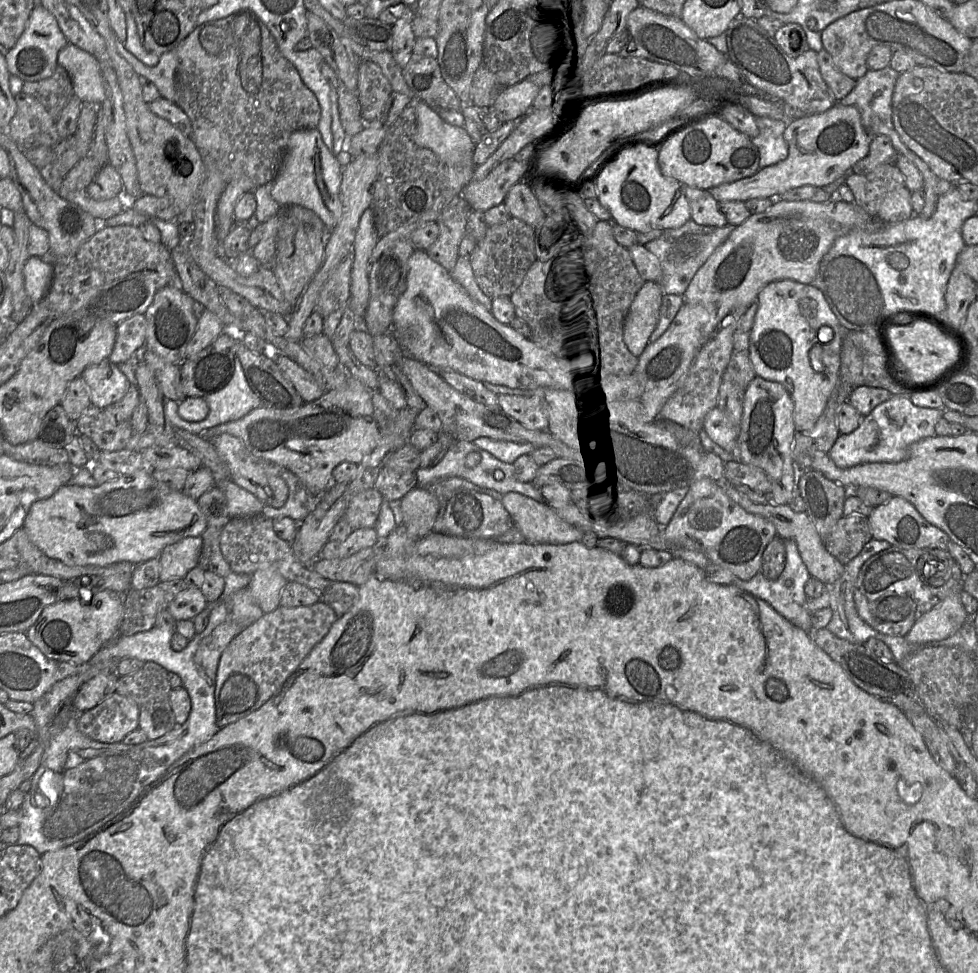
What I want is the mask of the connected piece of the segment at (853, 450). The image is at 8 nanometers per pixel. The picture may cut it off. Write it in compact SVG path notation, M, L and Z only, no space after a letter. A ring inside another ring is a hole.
M892 395L866 415L857 429L849 434L840 434L828 454L840 468L863 463L900 462L907 458L911 444L923 438L937 436L935 424L946 410L949 409L918 407L904 395Z

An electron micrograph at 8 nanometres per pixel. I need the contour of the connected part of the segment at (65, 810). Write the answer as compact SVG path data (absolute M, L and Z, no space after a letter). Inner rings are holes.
M246 587L215 603L207 616L205 629L201 633L195 634L182 651L175 651L171 647L171 638L176 632L176 627L161 629L154 626L150 630L133 636L118 635L115 641L105 645L92 656L86 665L107 664L125 657L133 657L143 662L158 663L168 671L180 676L191 699L191 710L188 719L181 725L176 724L173 730L157 739L147 740L136 745L124 744L122 741L117 743L99 742L83 734L78 729L78 718L72 718L67 726L50 740L48 725L64 704L73 701L82 685L79 675L69 676L56 682L41 698L34 702L31 715L38 728L38 736L35 739L44 743L44 753L38 769L31 778L31 788L25 793L21 805L22 818L18 825L20 836L17 844L30 845L42 855L84 839L87 835L127 810L142 792L160 778L176 760L194 747L212 738L220 730L216 723L215 686L221 654L233 638L256 622L262 615L262 610L254 602L249 589Z

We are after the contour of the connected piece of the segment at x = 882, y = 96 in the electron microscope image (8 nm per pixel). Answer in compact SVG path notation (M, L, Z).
M887 66L881 70L869 70L856 80L856 86L845 98L837 103L843 106L856 107L861 114L861 122L865 129L868 129L873 138L877 135L887 135L892 124L892 95L897 78L900 73Z

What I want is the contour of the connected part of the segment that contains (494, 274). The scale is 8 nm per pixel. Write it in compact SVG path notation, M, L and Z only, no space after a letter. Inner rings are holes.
M514 217L503 224L489 226L484 238L476 243L469 259L479 287L491 299L510 297L536 260L534 228Z

